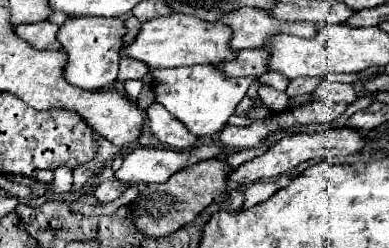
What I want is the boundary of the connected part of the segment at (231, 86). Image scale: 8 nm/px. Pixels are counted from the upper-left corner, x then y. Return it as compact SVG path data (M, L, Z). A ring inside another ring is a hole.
M183 66L183 68L165 68L153 70L155 98L163 104L177 120L181 120L195 136L211 136L221 132L227 126L231 114L235 114L237 104L247 96L249 86L257 78L225 78L215 74L213 66Z

